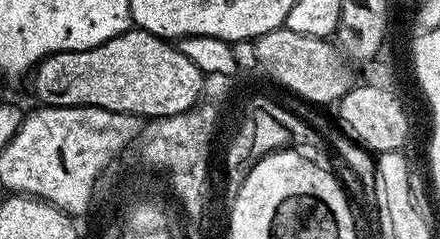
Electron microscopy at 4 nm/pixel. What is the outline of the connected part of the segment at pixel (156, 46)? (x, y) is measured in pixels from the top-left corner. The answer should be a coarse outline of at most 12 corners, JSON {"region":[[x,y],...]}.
{"region":[[130,27],[32,70],[45,107],[177,117],[206,74]]}

